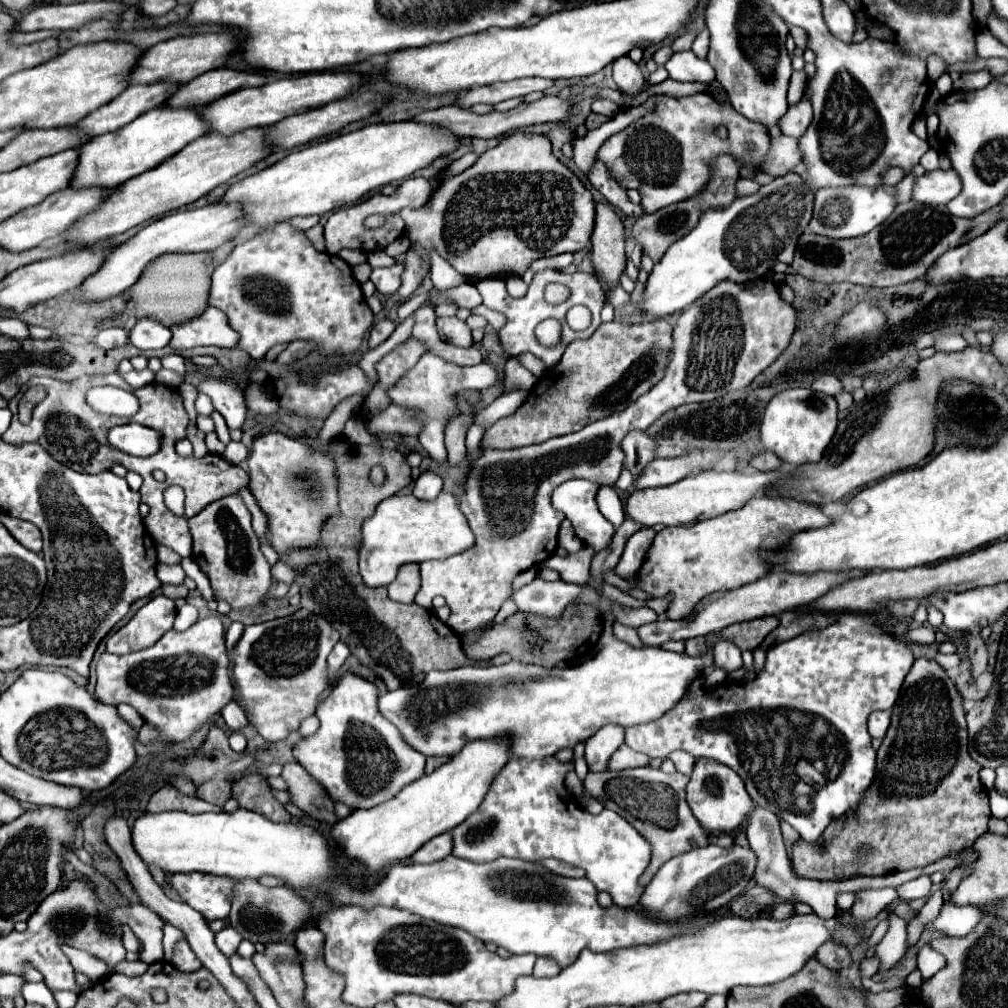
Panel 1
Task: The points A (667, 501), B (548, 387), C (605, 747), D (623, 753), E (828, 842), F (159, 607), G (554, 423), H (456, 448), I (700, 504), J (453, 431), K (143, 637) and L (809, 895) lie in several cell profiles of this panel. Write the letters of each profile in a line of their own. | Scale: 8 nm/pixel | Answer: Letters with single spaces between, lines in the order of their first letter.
A I
B G
C
D
E
F K
H J
L

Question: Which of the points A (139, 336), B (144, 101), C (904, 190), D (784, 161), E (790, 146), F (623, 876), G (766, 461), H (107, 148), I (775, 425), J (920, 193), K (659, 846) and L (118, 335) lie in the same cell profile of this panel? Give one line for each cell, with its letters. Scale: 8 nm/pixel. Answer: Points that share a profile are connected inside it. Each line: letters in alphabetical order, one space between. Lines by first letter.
A
B
C
D E
F
G
H
I
J
K
L

